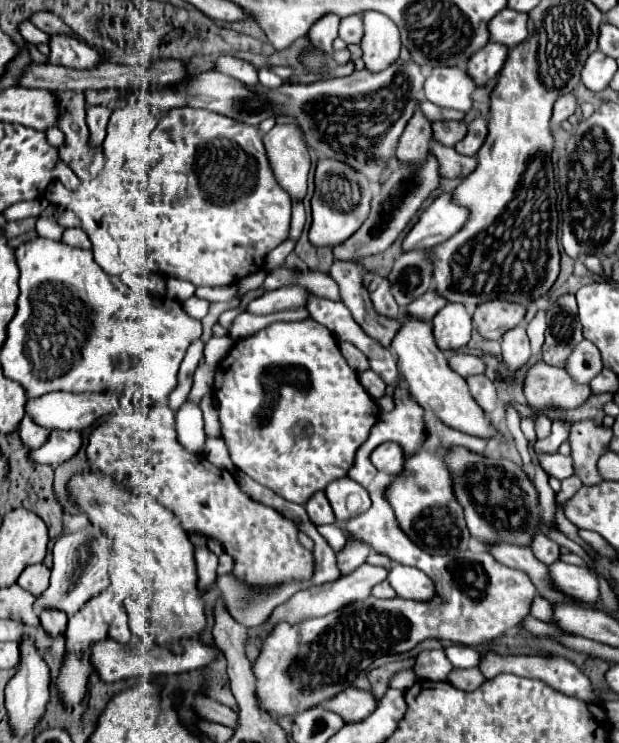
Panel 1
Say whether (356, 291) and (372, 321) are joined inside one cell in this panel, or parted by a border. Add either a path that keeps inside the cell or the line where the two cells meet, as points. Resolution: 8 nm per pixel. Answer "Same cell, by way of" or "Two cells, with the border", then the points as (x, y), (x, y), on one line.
Same cell, by way of (366, 298)

